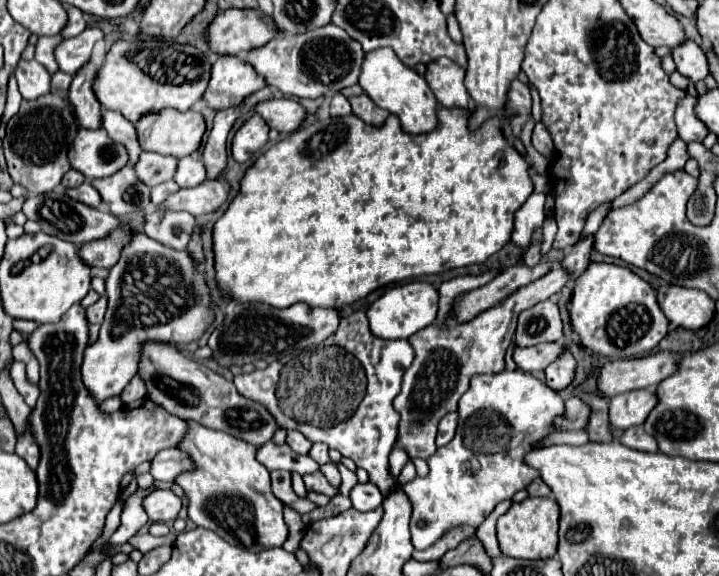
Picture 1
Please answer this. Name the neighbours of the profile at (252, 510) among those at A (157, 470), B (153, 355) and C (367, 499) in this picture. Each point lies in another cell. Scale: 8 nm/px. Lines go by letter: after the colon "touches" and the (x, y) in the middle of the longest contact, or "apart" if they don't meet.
A: touches (189, 458)
B: touches (225, 432)
C: apart

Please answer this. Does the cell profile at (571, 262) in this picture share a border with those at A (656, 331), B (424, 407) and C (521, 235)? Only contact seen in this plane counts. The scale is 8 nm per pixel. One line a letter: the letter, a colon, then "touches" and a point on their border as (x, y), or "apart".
A: touches (583, 271)
B: touches (565, 270)
C: apart

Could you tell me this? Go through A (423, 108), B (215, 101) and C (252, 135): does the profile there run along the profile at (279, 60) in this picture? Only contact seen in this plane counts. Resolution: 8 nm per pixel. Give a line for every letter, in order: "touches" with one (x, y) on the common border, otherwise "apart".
A: touches (360, 68)
B: touches (254, 69)
C: apart

